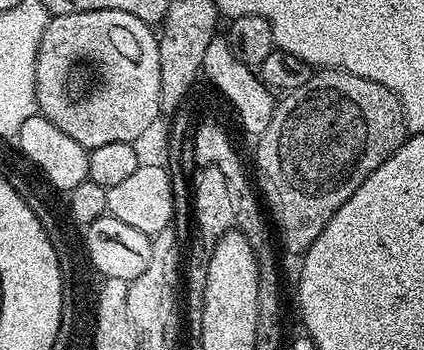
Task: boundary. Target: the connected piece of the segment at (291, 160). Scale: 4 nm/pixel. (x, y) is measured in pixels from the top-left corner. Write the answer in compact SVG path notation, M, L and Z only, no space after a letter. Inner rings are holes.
M319 69L305 84L286 92L276 102L265 133L257 137L254 175L261 195L263 190L266 210L269 215L271 210L270 218L273 223L275 218L280 227L279 239L284 249L292 251L296 257L306 253L313 241L321 237L337 209L341 209L341 205L345 205L345 201L349 201L363 182L408 138L399 97L377 81L357 77L348 71Z

